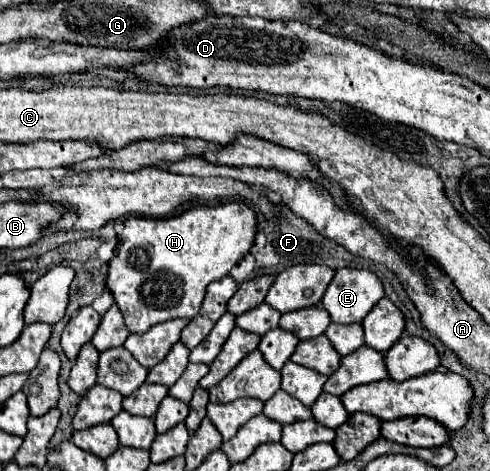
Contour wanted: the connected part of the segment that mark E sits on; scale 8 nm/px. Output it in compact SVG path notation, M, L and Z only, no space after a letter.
M339 269L329 283L321 303L335 323L361 323L383 297L383 285L371 271Z

